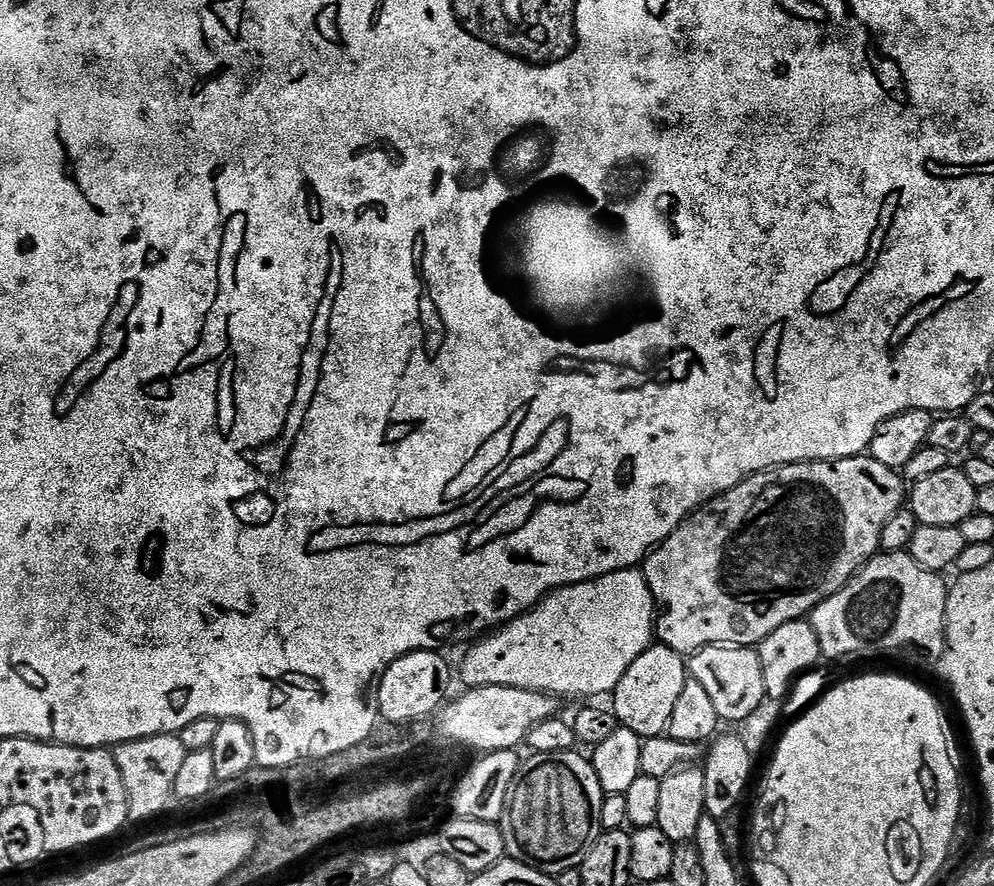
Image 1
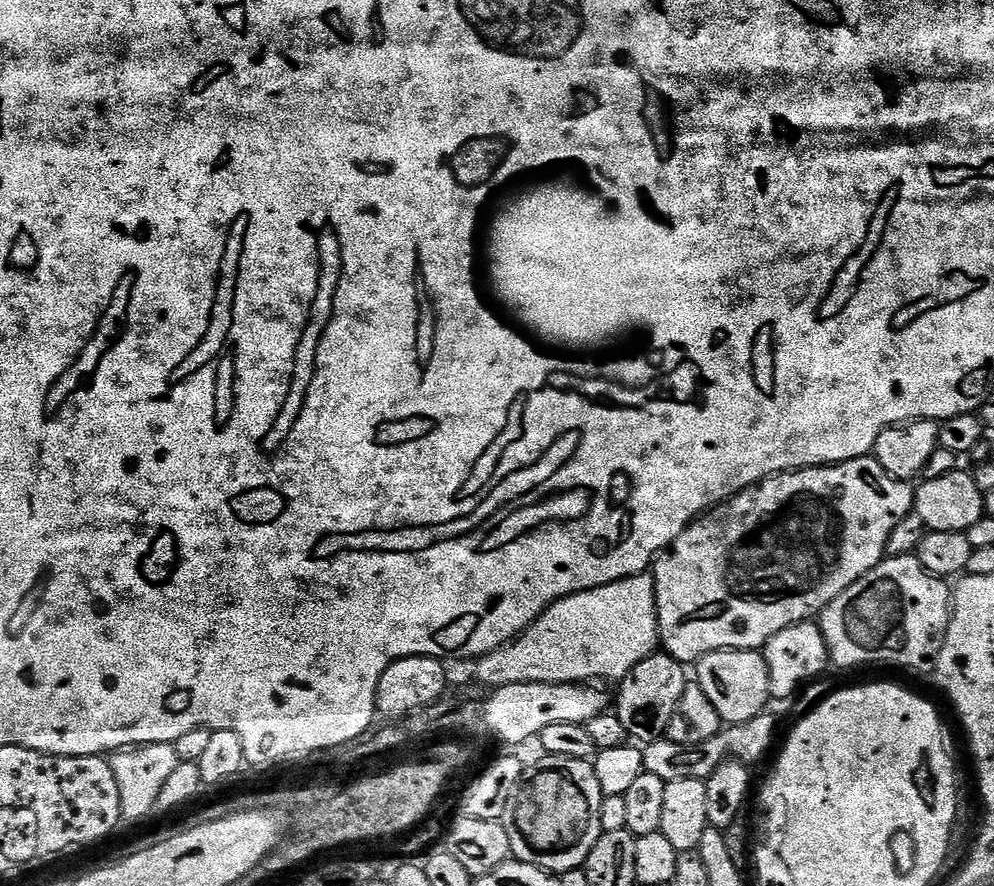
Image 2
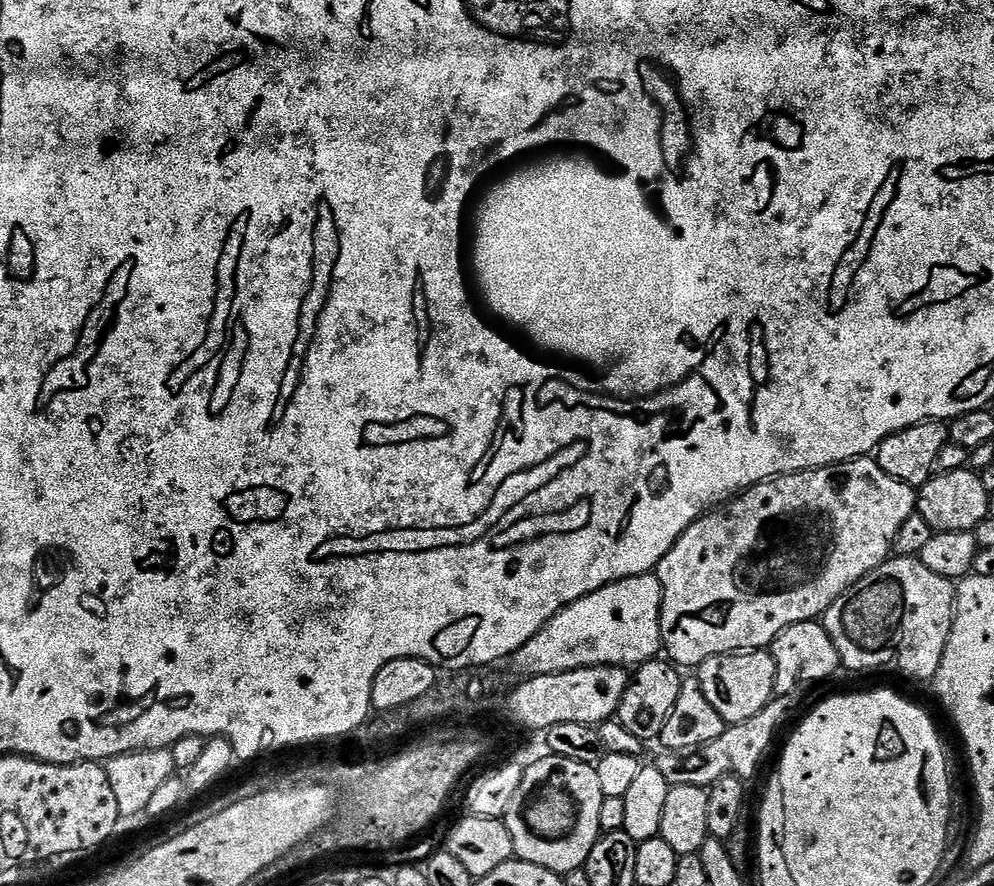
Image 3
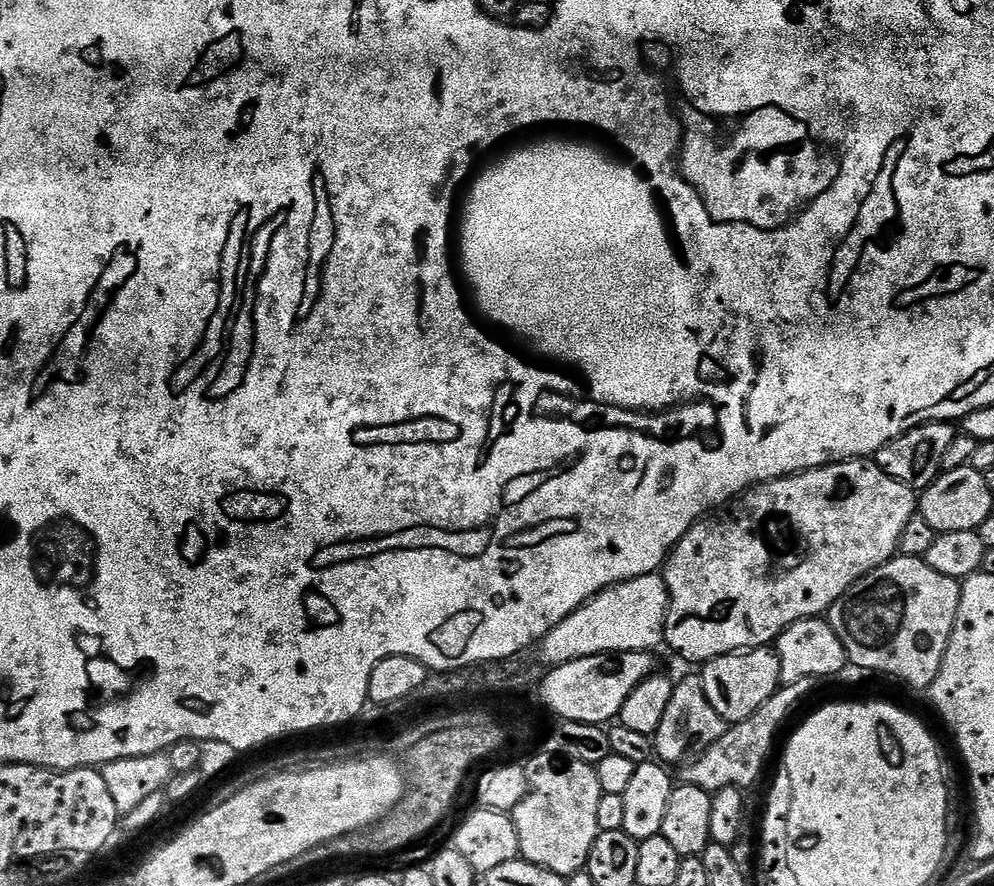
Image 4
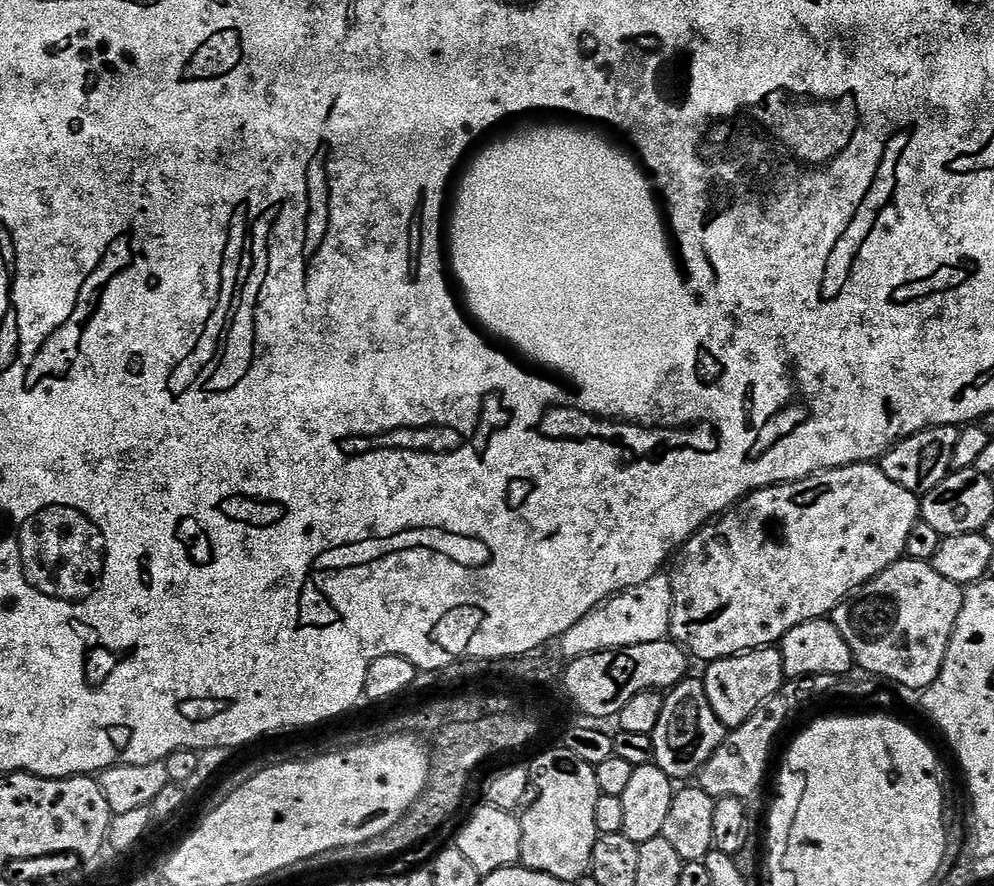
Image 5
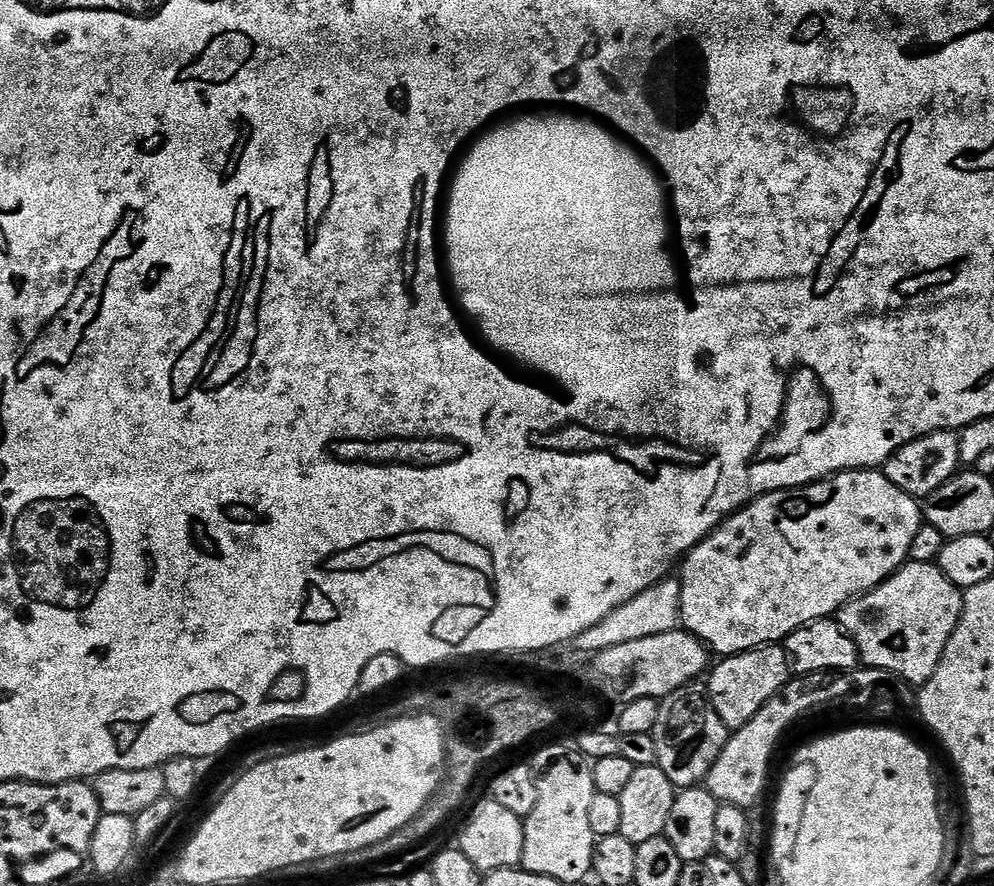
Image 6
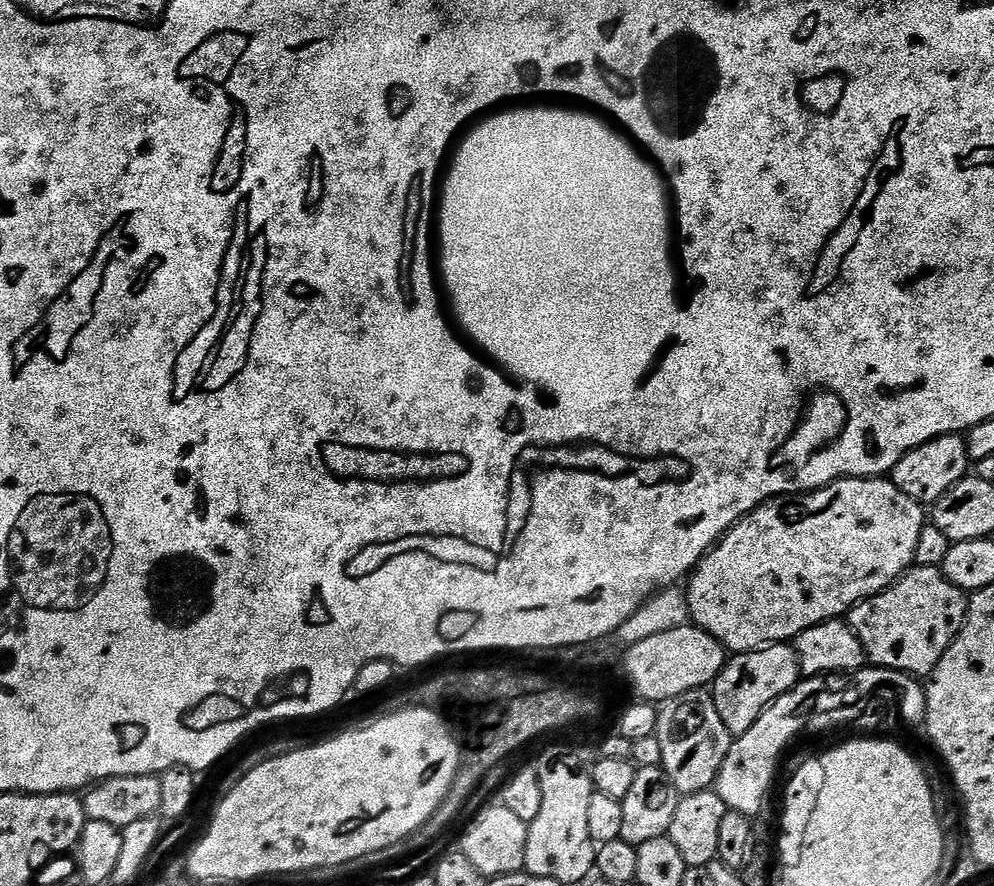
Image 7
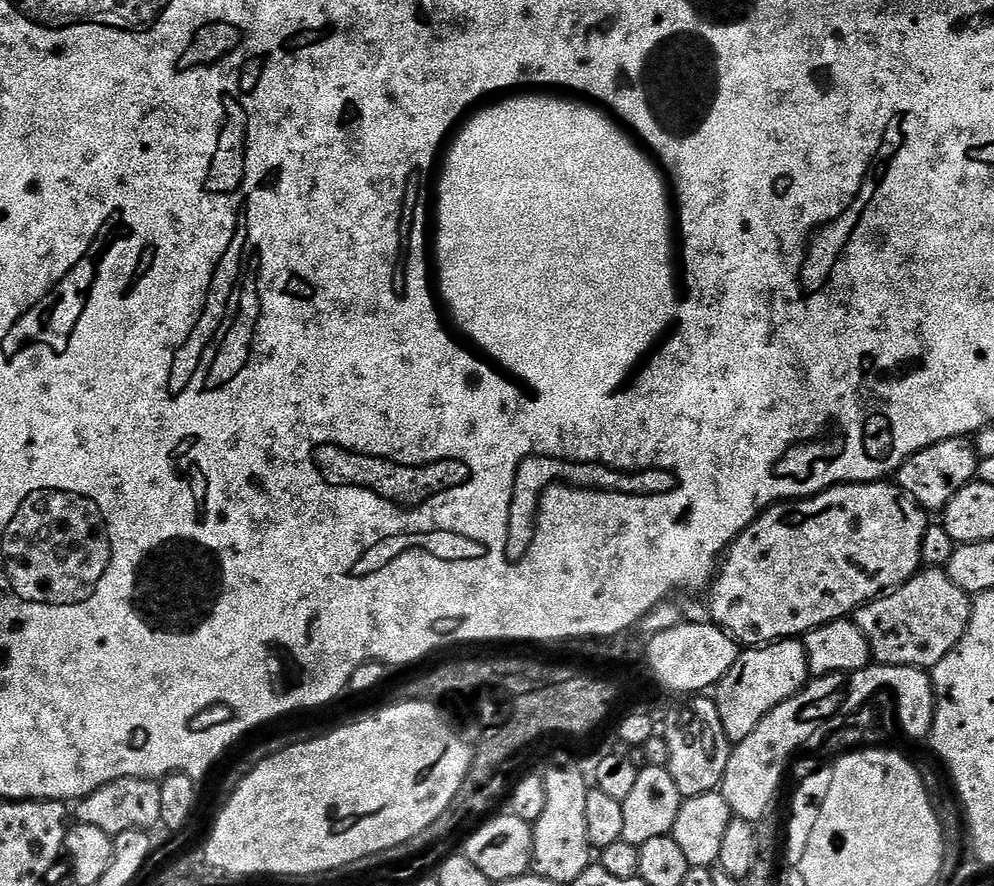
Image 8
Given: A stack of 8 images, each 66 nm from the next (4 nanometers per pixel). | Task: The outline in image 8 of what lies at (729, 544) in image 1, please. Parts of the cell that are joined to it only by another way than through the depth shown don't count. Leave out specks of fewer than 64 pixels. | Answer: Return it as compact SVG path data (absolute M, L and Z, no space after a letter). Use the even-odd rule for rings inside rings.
M873 482L871 484L838 484L834 488L826 488L814 496L781 502L766 509L747 530L739 536L722 557L722 563L707 589L708 612L711 623L717 628L723 628L733 640L744 646L763 646L777 640L803 637L804 633L821 628L835 620L851 617L857 608L868 604L877 596L900 588L911 576L921 571L922 565L922 534L928 529L929 521L919 504L915 504L905 492L892 482Z

